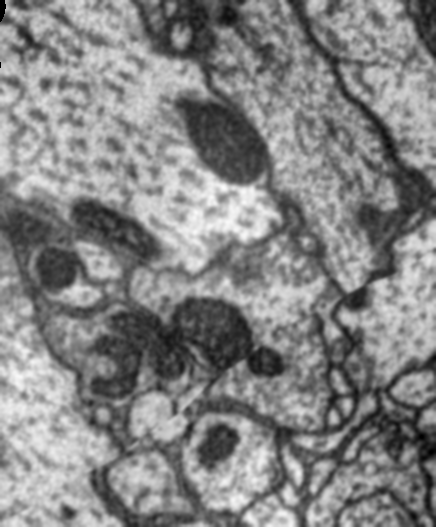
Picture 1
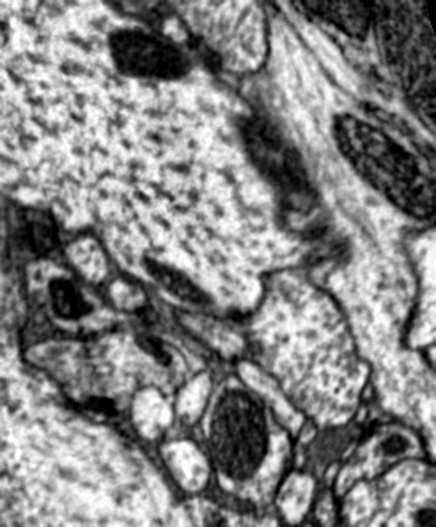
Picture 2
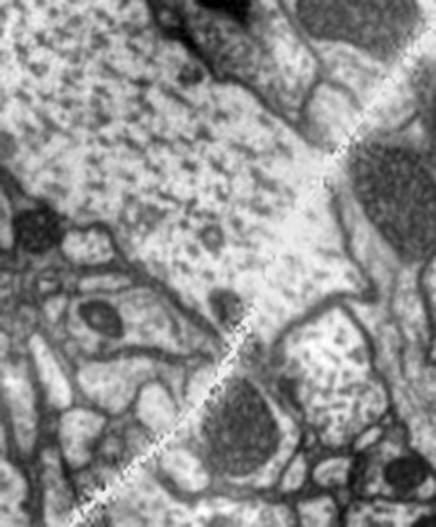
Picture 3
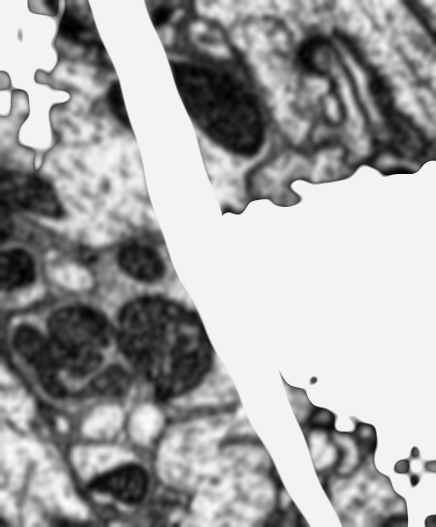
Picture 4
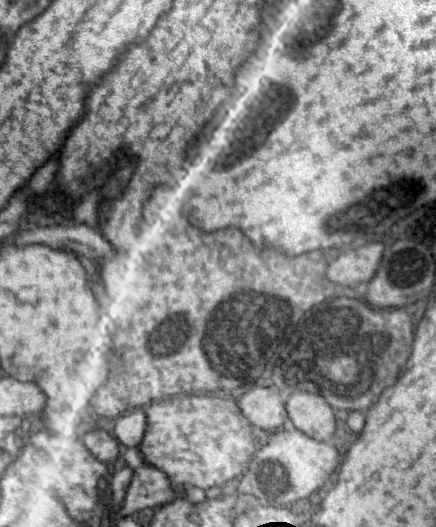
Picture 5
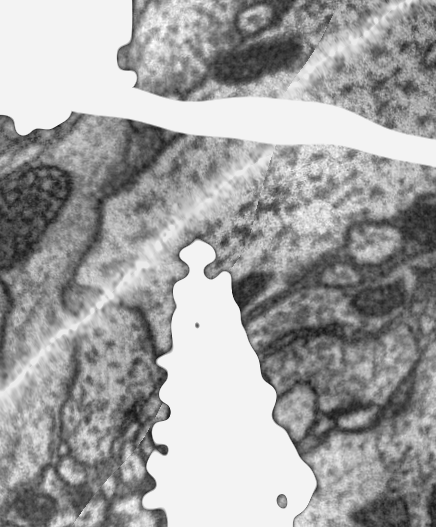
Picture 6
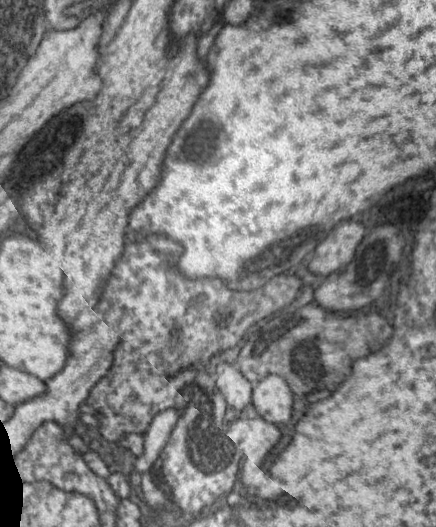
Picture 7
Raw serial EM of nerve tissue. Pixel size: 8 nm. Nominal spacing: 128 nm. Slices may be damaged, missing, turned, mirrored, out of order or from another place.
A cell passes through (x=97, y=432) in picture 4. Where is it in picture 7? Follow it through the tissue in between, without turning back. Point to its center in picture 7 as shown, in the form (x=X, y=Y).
(x=272, y=397)

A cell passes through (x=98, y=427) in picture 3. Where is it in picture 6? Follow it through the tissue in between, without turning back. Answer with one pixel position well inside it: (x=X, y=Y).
(x=361, y=418)

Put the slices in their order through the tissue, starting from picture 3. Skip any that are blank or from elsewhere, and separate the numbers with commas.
3, 6, 2, 7, 1, 5, 4

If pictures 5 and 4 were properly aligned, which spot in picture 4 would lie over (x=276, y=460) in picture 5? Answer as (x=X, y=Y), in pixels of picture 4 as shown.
(x=137, y=469)

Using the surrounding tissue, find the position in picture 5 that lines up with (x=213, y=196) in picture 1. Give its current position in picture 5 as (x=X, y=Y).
(x=237, y=188)

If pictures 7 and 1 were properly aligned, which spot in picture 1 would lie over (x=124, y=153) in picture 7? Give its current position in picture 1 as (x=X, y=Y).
(x=311, y=162)

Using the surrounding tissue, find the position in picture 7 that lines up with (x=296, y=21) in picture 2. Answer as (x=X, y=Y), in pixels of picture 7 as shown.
(x=119, y=24)

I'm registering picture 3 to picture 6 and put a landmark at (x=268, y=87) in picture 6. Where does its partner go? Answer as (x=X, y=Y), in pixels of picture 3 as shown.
(x=160, y=87)

